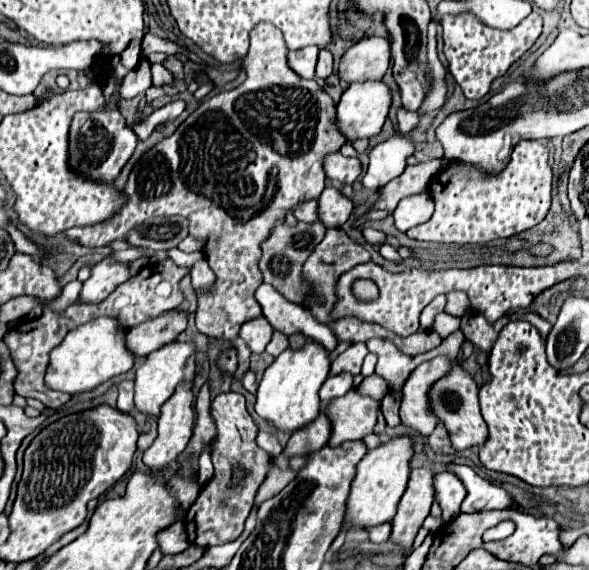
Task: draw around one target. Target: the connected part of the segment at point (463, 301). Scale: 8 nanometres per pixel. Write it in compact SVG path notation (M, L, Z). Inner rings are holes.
M455 291L455 293L449 293L447 295L447 307L445 311L451 313L451 315L457 315L457 317L463 317L469 309L469 299L467 295L463 295L461 291Z

